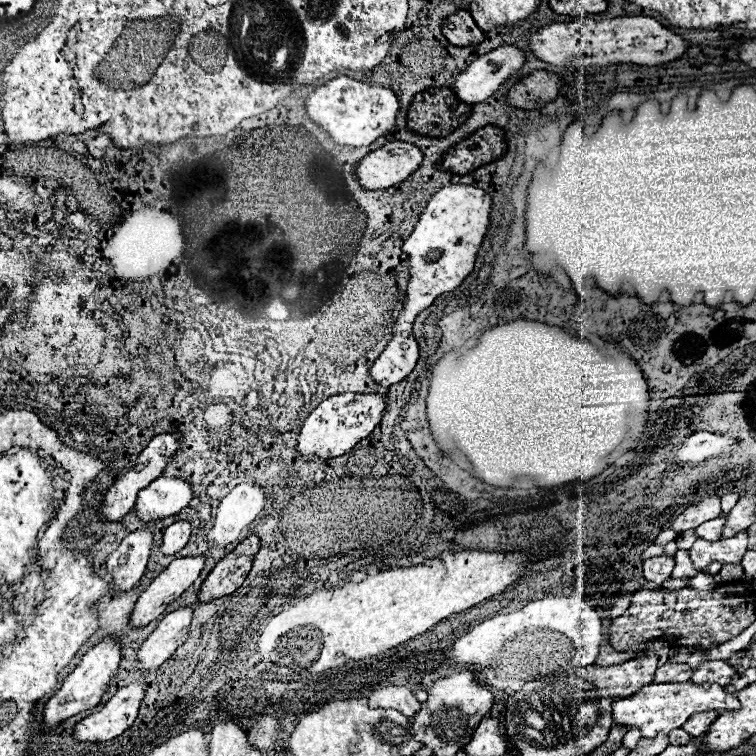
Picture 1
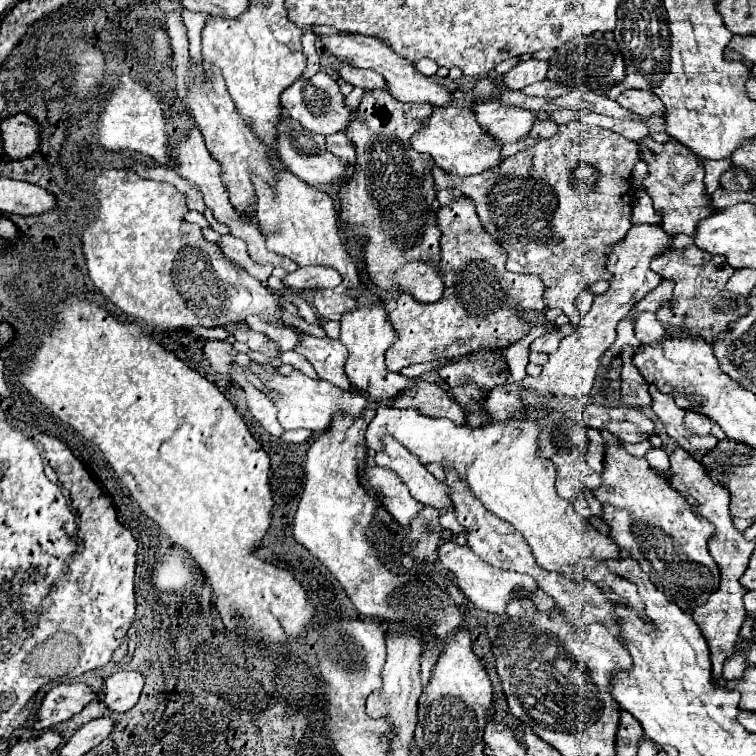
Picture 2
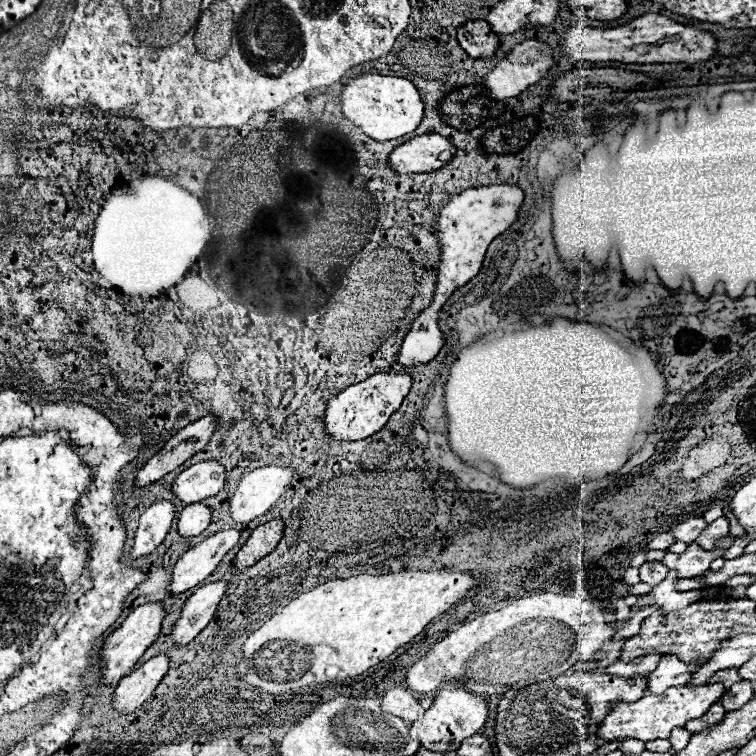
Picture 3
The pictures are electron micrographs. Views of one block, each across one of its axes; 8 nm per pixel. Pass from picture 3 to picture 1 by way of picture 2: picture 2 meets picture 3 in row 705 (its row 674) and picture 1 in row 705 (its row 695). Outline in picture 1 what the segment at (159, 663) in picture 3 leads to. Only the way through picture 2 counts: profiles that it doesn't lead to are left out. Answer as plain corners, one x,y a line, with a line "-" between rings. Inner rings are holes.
134,682
124,688
118,688
118,692
104,704
100,712
90,714
76,724
76,740
98,742
120,736
136,720
146,690
148,682

